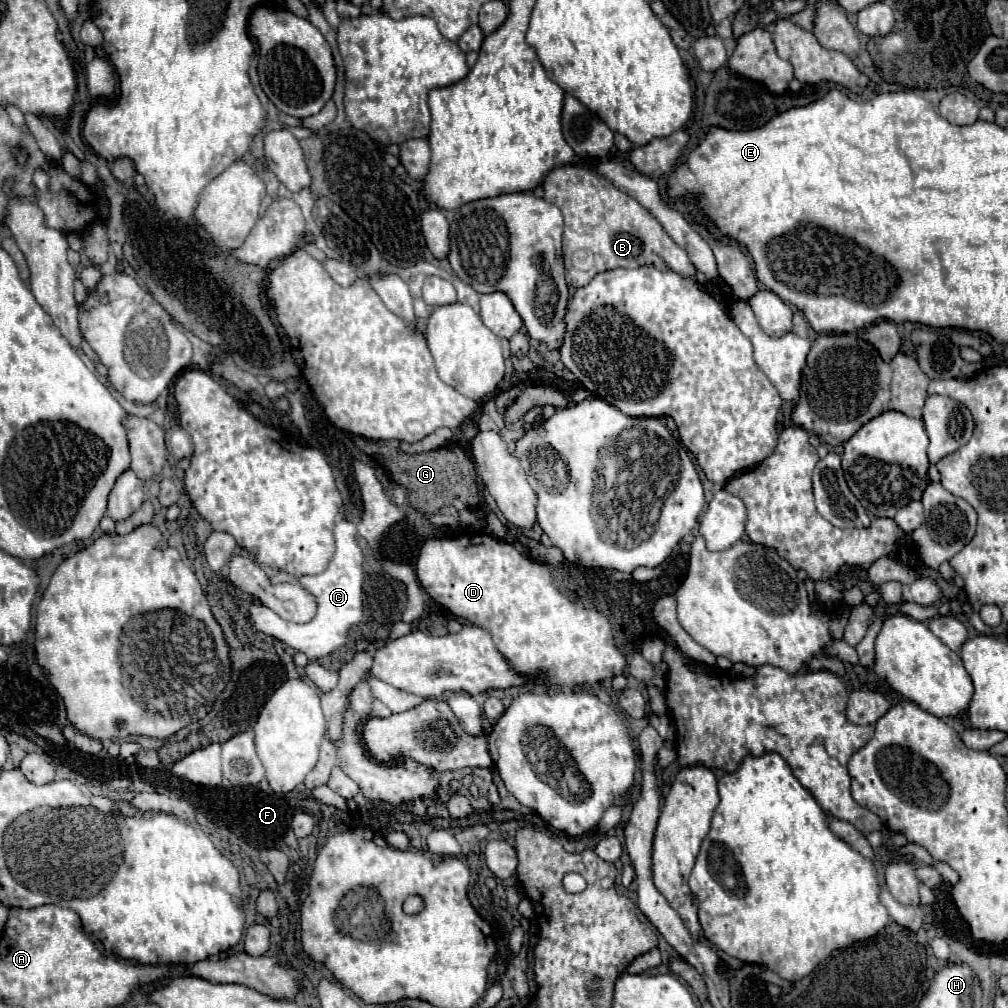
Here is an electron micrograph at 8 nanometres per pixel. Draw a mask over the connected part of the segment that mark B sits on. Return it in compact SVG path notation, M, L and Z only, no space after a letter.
M584 164L554 168L544 178L544 200L556 204L564 216L562 252L570 288L586 286L604 270L638 268L644 264L694 276L696 268L688 260L688 254L660 228L656 218L596 170Z

